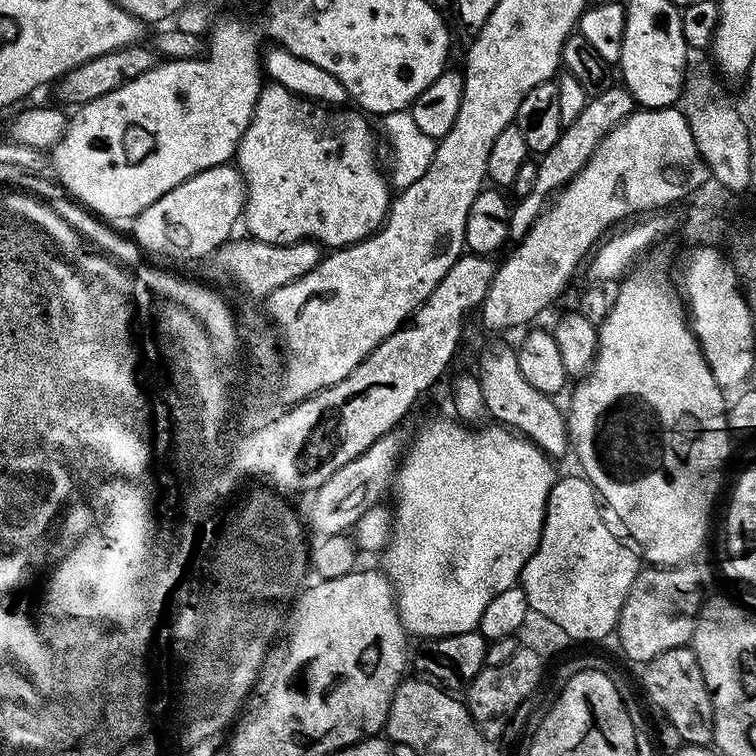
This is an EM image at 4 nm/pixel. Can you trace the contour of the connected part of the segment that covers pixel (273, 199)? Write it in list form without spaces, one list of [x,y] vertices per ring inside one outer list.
[[[271,82],[265,83],[261,87],[254,114],[246,126],[246,130],[240,135],[240,142],[236,146],[234,164],[240,171],[240,176],[244,180],[244,209],[242,224],[248,227],[247,235],[254,240],[261,240],[267,244],[296,244],[300,241],[315,241],[316,244],[328,250],[338,248],[349,248],[351,244],[356,244],[359,240],[365,240],[368,236],[373,236],[380,225],[384,223],[390,207],[389,177],[382,171],[380,173],[380,160],[376,157],[376,136],[372,133],[372,128],[368,125],[369,117],[359,111],[351,110],[344,106],[325,106],[310,100],[305,100],[303,96],[296,96],[290,90],[286,90],[280,84]]]

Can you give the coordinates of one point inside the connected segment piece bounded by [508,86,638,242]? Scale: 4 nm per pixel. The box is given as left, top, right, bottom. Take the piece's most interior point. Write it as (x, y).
(556, 167)

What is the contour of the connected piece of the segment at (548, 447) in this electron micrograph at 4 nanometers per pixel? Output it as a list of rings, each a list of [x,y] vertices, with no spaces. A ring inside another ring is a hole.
[[[488,344],[480,352],[480,372],[478,379],[482,386],[482,398],[487,415],[495,423],[511,428],[522,436],[534,441],[550,458],[557,458],[570,448],[568,438],[568,421],[565,413],[555,403],[553,397],[544,392],[534,390],[526,378],[522,378],[522,370],[518,370],[516,348],[508,344]]]

